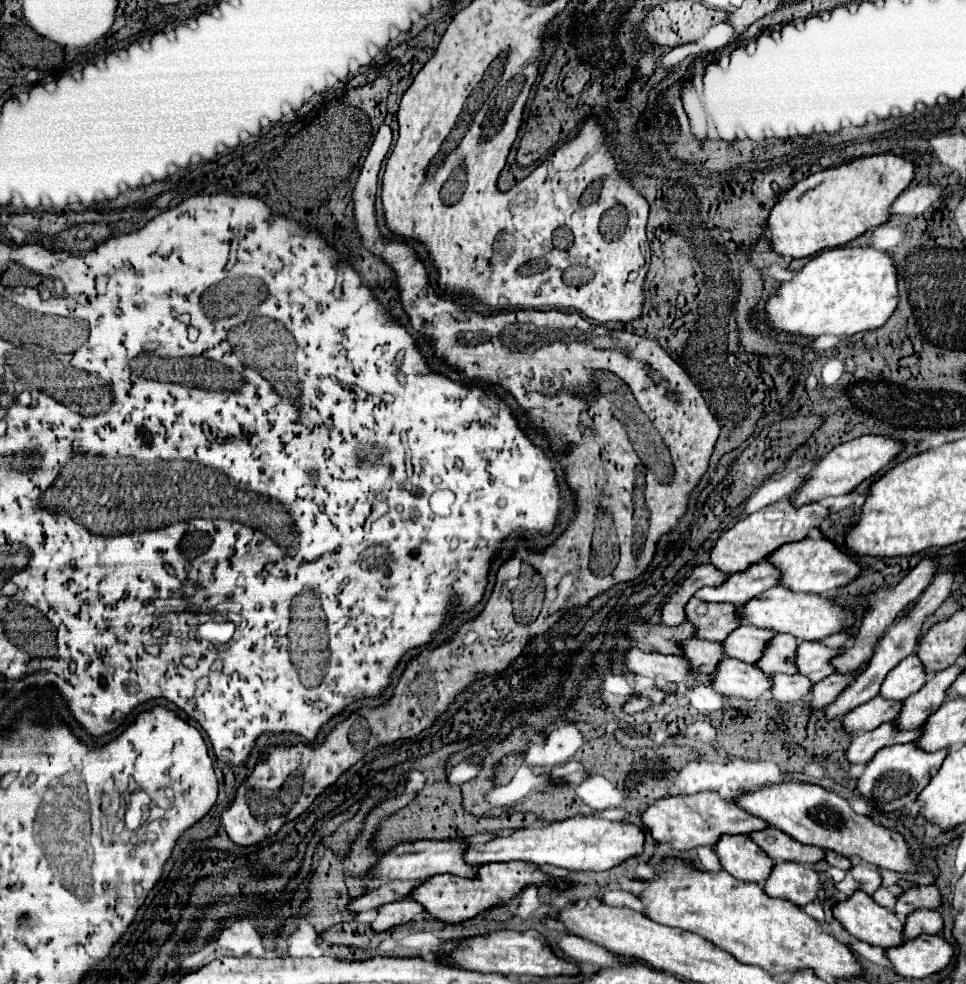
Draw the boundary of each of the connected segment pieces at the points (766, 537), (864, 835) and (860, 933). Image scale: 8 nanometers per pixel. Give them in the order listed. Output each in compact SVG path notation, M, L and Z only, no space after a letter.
M782 499L768 506L768 515L766 515L766 511L756 511L756 513L748 515L746 519L738 521L734 527L722 531L710 549L710 563L722 573L734 573L734 571L746 569L750 563L756 563L764 557L768 557L768 553L772 553L780 545L804 539L808 529L820 527L820 523L826 517L828 517L828 509L820 507L818 503L792 507L788 499Z
M782 781L782 783L762 785L752 791L744 791L740 797L734 799L734 803L744 811L748 811L750 815L756 815L768 825L788 833L800 843L832 849L844 857L858 855L868 863L890 871L900 871L900 873L916 871L908 853L908 845L898 831L886 829L874 823L870 817L854 813L854 809L848 805L846 799L838 797L836 793L820 785L804 781Z
M854 891L846 901L836 903L832 907L832 913L840 925L860 941L878 945L882 949L902 943L902 921L890 909L878 905L864 891Z

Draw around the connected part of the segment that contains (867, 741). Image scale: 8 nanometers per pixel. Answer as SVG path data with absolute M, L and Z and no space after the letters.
M884 723L874 731L854 735L844 755L852 765L868 763L872 759L872 753L876 753L876 749L882 749L884 745L892 745L892 743L910 743L914 741L916 733L918 733L916 729L908 733L896 733L892 729L892 723Z

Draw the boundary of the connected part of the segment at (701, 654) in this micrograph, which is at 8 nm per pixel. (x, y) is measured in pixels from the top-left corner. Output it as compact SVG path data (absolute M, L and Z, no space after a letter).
M688 639L684 643L680 643L682 649L682 657L688 661L690 671L696 675L704 675L704 673L712 673L712 669L716 669L716 661L720 661L720 657L724 657L720 653L720 643L714 641L702 641L702 639Z

